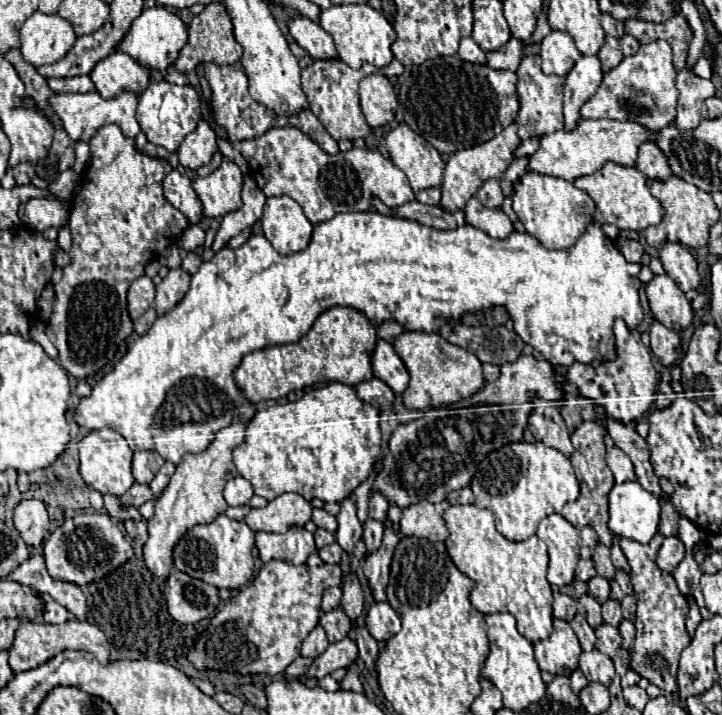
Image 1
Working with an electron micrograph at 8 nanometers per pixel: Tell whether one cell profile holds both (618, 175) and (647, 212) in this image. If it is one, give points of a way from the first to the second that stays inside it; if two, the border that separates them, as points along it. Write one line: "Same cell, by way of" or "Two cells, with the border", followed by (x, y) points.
Same cell, by way of (639, 182), (649, 211)

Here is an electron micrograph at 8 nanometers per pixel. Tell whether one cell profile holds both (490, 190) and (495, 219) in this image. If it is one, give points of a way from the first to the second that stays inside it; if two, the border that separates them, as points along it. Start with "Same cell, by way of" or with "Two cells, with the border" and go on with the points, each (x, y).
Two cells, with the border (475, 196), (479, 201), (481, 201), (481, 203), (483, 203), (483, 205), (486, 205), (487, 207), (501, 208)

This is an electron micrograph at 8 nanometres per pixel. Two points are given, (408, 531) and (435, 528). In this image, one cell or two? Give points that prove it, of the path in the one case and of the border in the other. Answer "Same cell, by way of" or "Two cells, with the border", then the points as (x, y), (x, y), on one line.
Same cell, by way of (421, 528)

